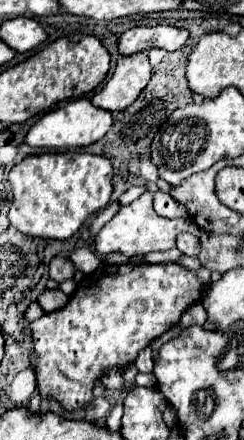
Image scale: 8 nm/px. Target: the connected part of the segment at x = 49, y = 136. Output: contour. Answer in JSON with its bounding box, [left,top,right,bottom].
[26,98,112,148]

